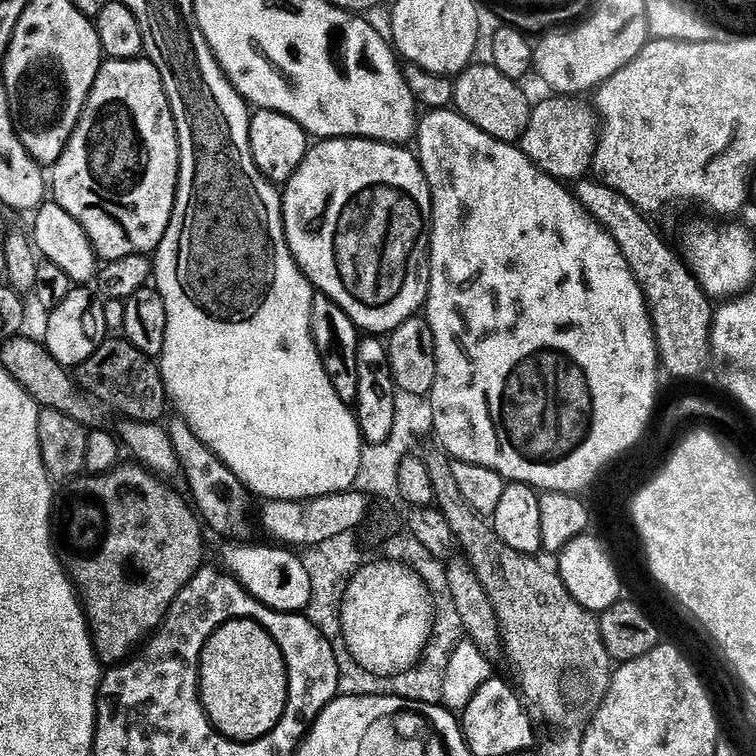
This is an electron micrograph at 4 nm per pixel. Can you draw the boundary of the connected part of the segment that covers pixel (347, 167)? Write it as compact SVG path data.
M355 138L321 139L313 143L298 170L282 188L284 205L284 233L292 256L315 287L324 293L349 316L357 329L365 328L368 334L391 334L402 322L417 315L428 299L428 253L432 247L432 191L415 151L398 144L383 144L381 140L357 140Z

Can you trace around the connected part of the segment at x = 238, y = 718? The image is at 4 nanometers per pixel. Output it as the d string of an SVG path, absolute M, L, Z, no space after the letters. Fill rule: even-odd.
M232 614L232 622L220 622L204 638L194 662L196 700L200 700L206 720L214 720L214 726L220 726L220 738L248 738L248 741L254 743L271 734L279 726L278 718L283 718L282 710L286 710L292 700L292 684L284 678L282 648L276 640L278 638L270 624L258 618L258 614Z

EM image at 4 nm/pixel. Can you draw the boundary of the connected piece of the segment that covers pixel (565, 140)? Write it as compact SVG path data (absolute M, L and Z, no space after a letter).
M559 94L537 103L532 109L528 129L524 131L522 151L534 164L537 164L548 176L558 181L579 181L589 175L588 167L593 167L598 147L598 128L592 112L583 104L583 99Z

